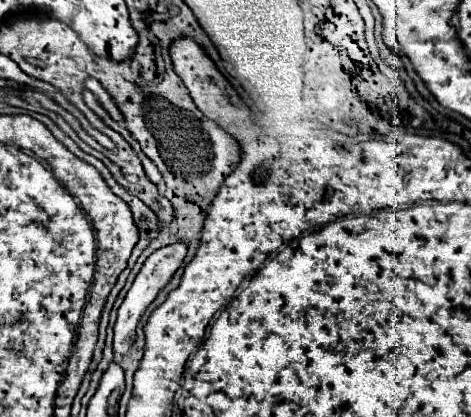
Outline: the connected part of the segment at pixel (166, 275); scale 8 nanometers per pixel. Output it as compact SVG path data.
M176 241L172 245L160 247L142 265L142 269L136 275L136 279L134 279L134 283L132 283L126 299L124 299L124 303L118 309L118 319L116 319L116 325L114 325L114 353L116 355L126 355L130 351L130 347L134 345L134 341L136 341L136 325L138 325L142 313L156 299L156 295L160 293L160 289L172 279L172 275L176 273L176 269L182 265L182 261L184 261L184 257L188 253L186 247L188 245L184 245L184 241Z

